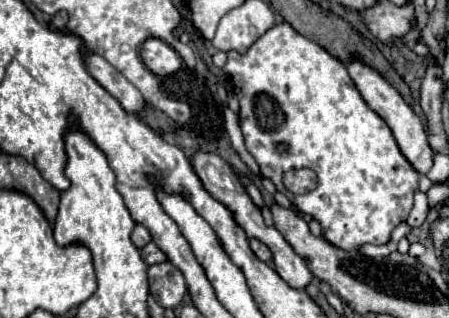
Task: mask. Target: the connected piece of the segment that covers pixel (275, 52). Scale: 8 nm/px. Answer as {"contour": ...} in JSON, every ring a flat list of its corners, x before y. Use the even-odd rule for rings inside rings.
{"contour":[[289,23,271,27,245,55,235,51,229,51,227,55,229,59,223,71,239,85,241,131,247,151,255,157,261,173,269,177,275,187,299,207,299,211,309,213,321,223,323,237,331,245,345,251,357,251,367,243,385,245,391,239,391,231,407,219,421,173,403,157,387,123,361,99,345,65,329,55,321,45,299,35],[283,141,289,145,287,155,281,155,275,149,277,143],[299,167,309,167,319,177,317,187,305,195,293,195,281,181,281,175,287,169]]}

